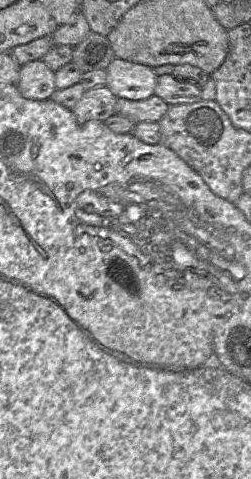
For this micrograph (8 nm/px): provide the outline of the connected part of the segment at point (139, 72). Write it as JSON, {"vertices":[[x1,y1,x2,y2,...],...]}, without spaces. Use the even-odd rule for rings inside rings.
{"vertices":[[115,57,106,72,106,86,117,98,140,101,154,95,158,76,149,66]]}

